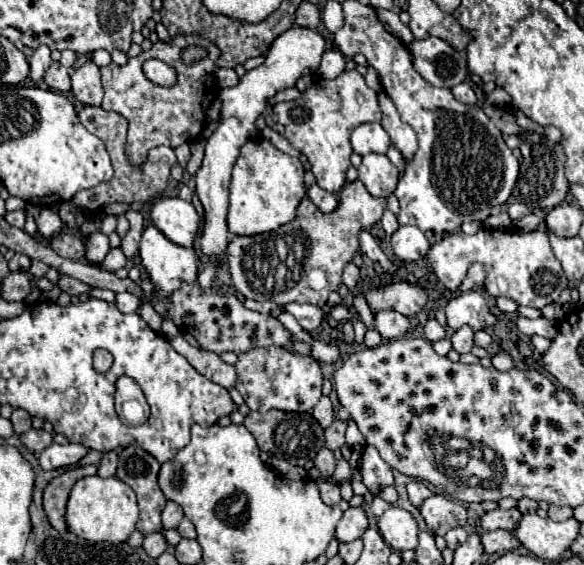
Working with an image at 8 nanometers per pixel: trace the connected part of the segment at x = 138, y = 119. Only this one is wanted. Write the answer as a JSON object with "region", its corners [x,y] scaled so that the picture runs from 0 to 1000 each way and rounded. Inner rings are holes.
{"region":[[[303,62],[293,65],[293,76],[279,76],[269,73],[255,90],[245,90],[235,101],[224,101],[217,108],[217,115],[204,119],[204,115],[183,115],[173,119],[173,147],[180,158],[176,168],[176,193],[190,193],[204,204],[211,204],[221,214],[221,235],[217,235],[217,274],[221,285],[231,292],[241,292],[252,278],[252,267],[272,257],[286,257],[286,260],[307,260],[310,253],[320,253],[327,246],[334,246],[344,228],[348,228],[348,214],[351,214],[351,196],[365,179],[365,129],[368,129],[368,108],[375,101],[375,87],[358,76],[354,69],[341,65],[341,62]],[[337,76],[341,83],[348,83],[354,90],[354,97],[341,108],[330,108],[327,115],[317,115],[310,108],[310,94],[327,80]],[[252,104],[276,104],[286,115],[300,119],[303,133],[307,133],[307,147],[296,154],[272,154],[255,147],[255,140],[248,140],[241,115]]]}

